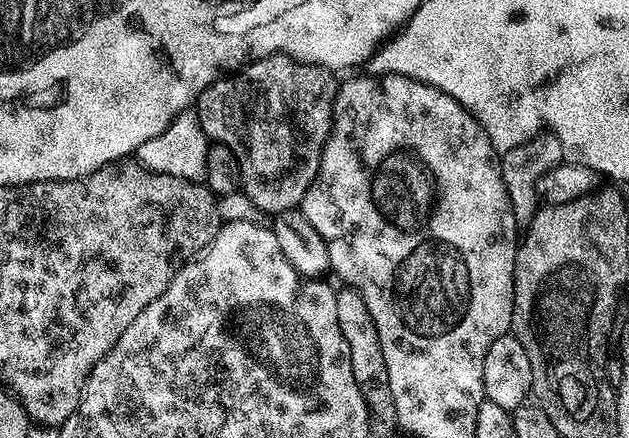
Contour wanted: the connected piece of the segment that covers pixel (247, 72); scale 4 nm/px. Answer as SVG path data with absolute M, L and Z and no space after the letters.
M268 55L266 59L252 60L216 79L197 99L195 114L205 138L231 149L238 165L240 190L252 205L269 217L300 208L301 199L317 172L321 150L333 120L335 83L329 79L332 79L330 72L319 65L301 63L286 55Z

